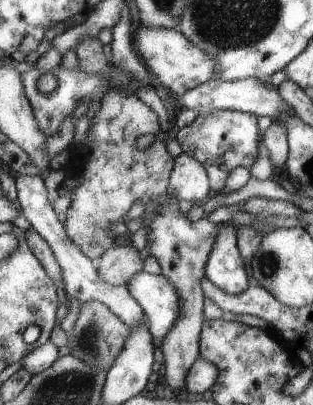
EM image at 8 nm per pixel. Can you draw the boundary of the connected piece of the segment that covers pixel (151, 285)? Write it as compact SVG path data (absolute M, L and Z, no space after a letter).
M142 271L126 286L144 308L151 333L163 340L179 315L180 299L172 283L164 275Z

